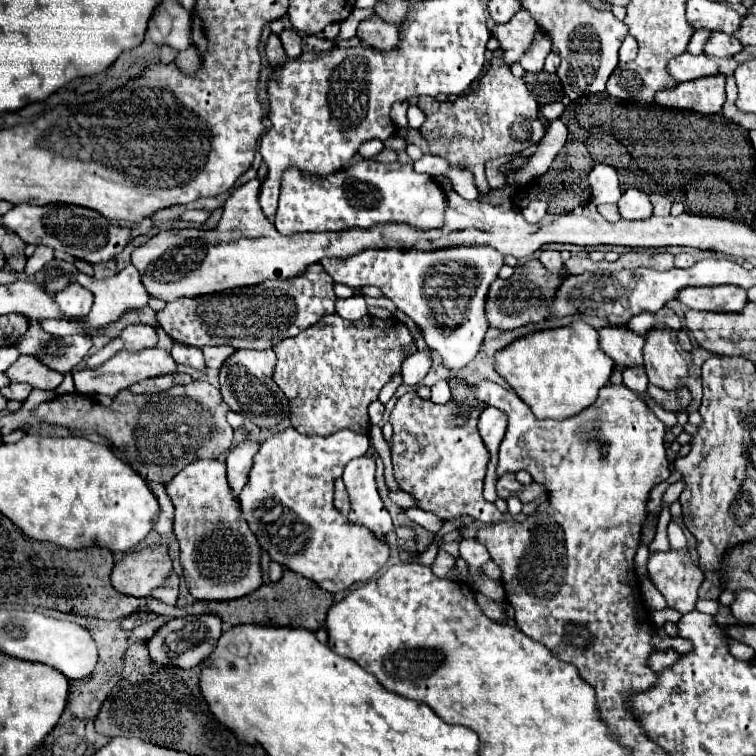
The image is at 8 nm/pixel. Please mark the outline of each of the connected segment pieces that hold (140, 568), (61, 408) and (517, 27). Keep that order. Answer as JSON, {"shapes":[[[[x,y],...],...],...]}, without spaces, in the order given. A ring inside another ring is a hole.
{"shapes":[[[[166,546],[146,548],[140,552],[130,552],[122,562],[114,564],[112,586],[116,592],[148,598],[154,588],[166,586],[172,572],[172,562]]],[[[196,380],[158,394],[132,394],[122,390],[114,396],[110,408],[82,394],[66,394],[40,404],[32,414],[40,422],[68,428],[74,436],[98,434],[108,438],[142,478],[166,484],[190,462],[218,458],[230,450],[232,428],[226,420],[228,410],[216,386]]],[[[520,10],[516,18],[512,18],[508,24],[496,24],[492,28],[492,36],[498,38],[508,66],[520,62],[534,40],[536,28],[536,22],[532,22],[532,16],[526,10]]]]}

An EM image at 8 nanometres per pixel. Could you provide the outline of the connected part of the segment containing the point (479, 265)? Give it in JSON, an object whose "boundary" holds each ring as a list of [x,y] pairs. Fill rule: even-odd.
{"boundary":[[[456,246],[432,254],[416,250],[370,249],[346,260],[324,260],[322,266],[338,284],[350,288],[378,286],[400,312],[422,328],[428,348],[440,356],[442,364],[458,372],[476,358],[482,346],[488,330],[488,322],[484,322],[484,294],[504,266],[504,256],[488,246]]]}

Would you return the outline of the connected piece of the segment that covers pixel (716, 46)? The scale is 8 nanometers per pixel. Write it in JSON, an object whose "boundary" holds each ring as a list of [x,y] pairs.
{"boundary":[[[714,32],[712,38],[708,40],[708,46],[704,48],[704,52],[708,56],[718,56],[718,58],[732,58],[734,54],[738,54],[744,46],[734,38],[728,36],[724,32]]]}

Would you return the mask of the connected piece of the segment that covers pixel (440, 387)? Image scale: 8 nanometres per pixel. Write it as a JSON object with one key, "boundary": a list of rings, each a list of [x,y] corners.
{"boundary":[[[436,382],[434,386],[432,386],[432,398],[430,398],[432,402],[436,402],[436,404],[446,404],[448,400],[452,400],[452,390],[450,390],[450,386],[448,386],[448,382]]]}

